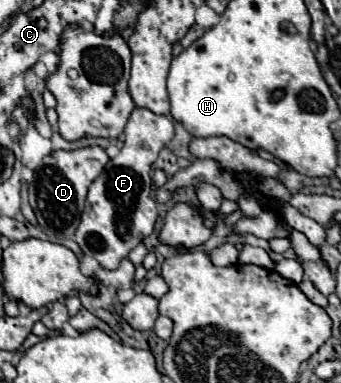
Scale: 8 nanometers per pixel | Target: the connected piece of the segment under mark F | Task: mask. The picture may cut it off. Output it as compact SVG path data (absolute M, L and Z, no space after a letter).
M135 107L127 127L125 145L117 157L113 157L105 171L91 183L81 223L75 231L75 241L85 255L95 257L101 267L117 269L119 261L129 255L133 247L149 237L157 223L157 203L151 189L151 165L159 151L173 139L173 123L165 115L155 115L149 109Z

